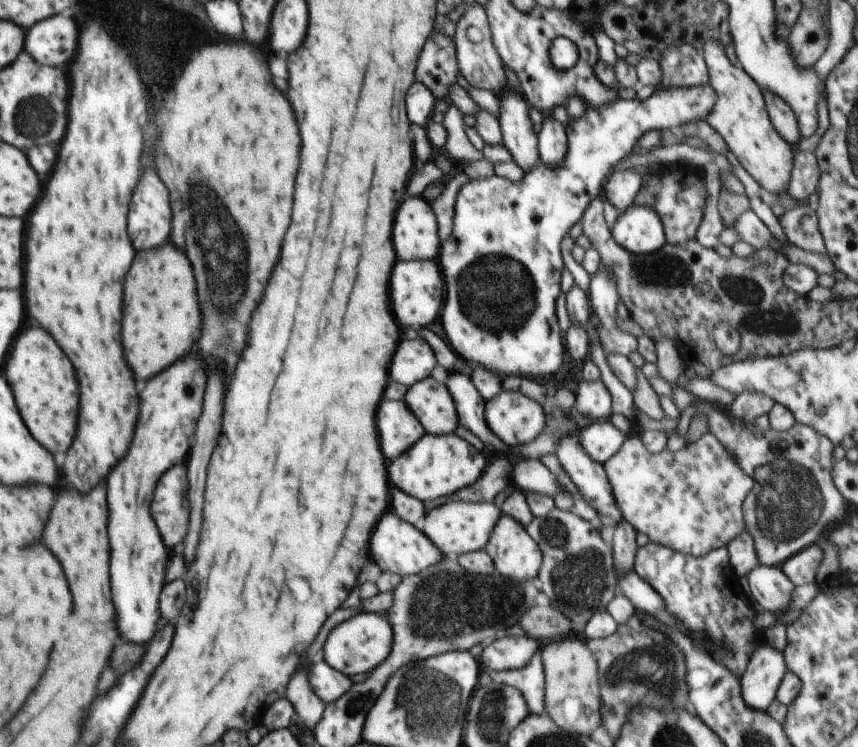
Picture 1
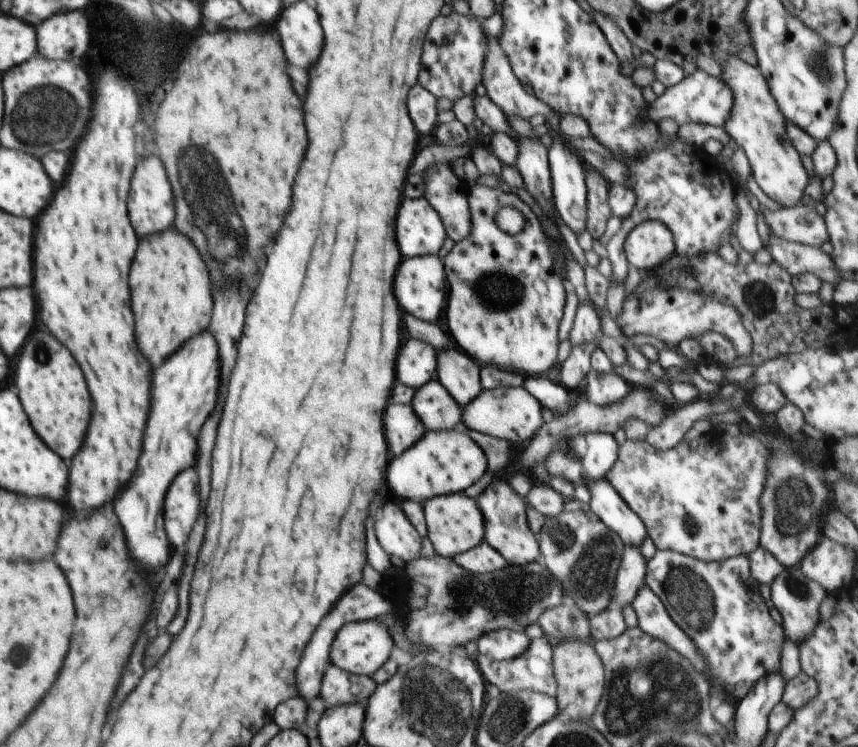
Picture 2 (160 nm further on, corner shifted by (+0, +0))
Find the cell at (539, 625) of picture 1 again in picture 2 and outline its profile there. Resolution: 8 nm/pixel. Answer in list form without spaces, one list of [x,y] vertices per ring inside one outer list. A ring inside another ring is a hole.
[[[569,601],[544,610],[536,623],[550,638],[562,641],[569,639],[587,641],[591,636],[589,620],[590,618],[576,604]]]

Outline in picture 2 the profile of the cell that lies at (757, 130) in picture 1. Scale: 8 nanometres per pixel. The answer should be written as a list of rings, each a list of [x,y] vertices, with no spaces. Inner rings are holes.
[[[728,58],[722,62],[720,78],[732,90],[734,105],[730,118],[724,122],[723,129],[738,148],[743,148],[752,167],[756,184],[768,197],[783,207],[794,207],[801,204],[803,193],[808,184],[808,174],[802,164],[802,158],[788,140],[786,120],[778,108],[776,100],[770,94],[760,70],[745,59]]]

